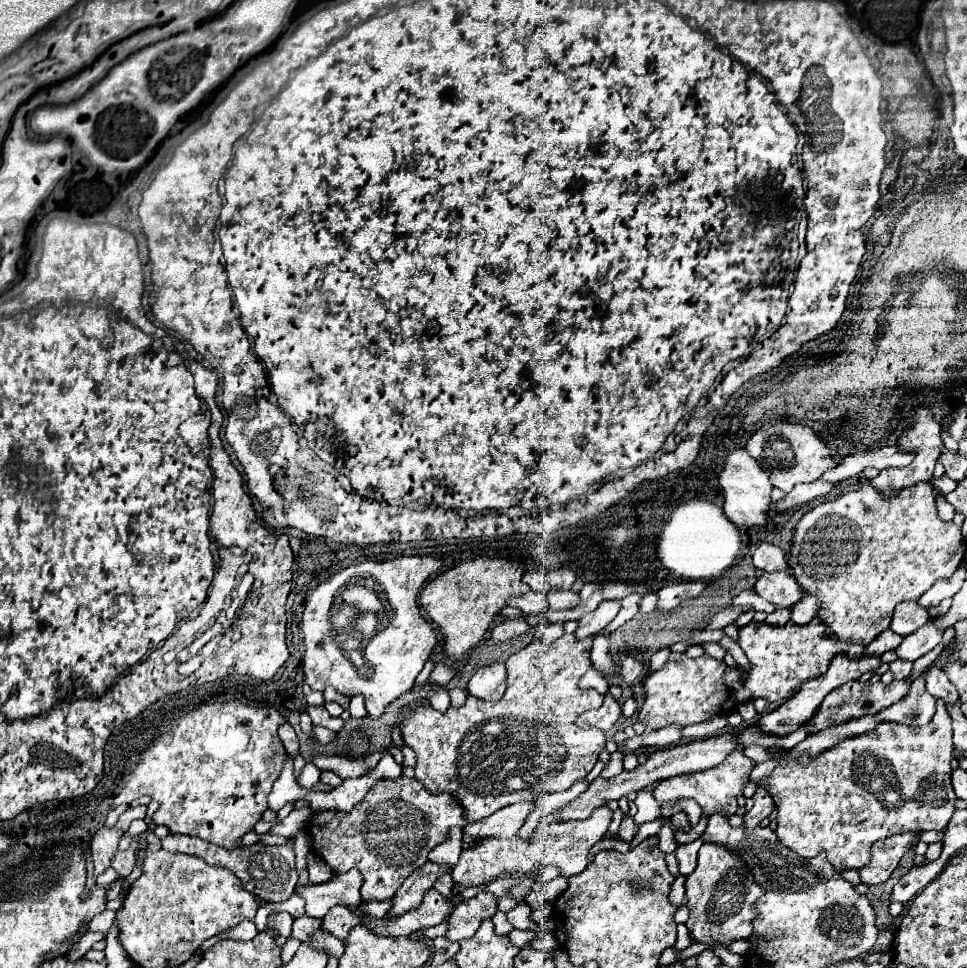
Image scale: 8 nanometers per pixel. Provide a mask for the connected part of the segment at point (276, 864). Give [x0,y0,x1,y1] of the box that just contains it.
[162,834,297,902]

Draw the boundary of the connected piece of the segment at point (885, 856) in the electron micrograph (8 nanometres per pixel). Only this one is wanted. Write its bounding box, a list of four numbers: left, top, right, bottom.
[859,832,921,886]

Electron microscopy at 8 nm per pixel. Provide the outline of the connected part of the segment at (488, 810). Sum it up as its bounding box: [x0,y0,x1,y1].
[399,634,605,822]

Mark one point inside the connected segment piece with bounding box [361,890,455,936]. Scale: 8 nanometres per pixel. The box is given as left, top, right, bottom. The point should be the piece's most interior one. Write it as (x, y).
(435, 908)

